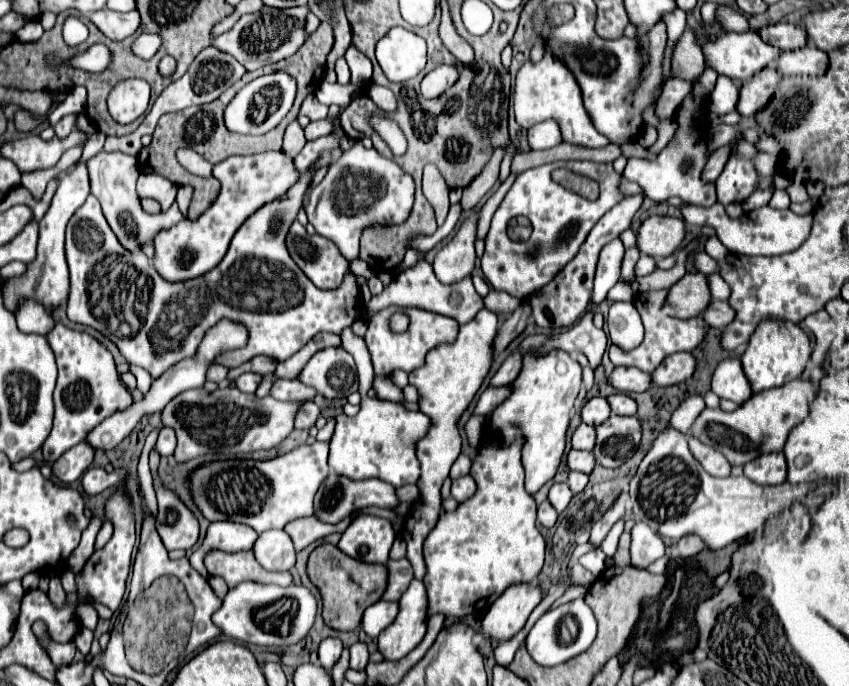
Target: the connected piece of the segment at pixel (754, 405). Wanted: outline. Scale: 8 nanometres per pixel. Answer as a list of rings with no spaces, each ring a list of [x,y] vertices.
[[[792,380],[780,388],[770,388],[768,392],[752,394],[734,412],[724,412],[720,408],[704,408],[696,422],[690,426],[690,434],[702,444],[720,450],[730,464],[746,464],[760,454],[782,452],[788,432],[806,418],[810,410],[810,400],[816,396],[818,388],[810,380]]]

